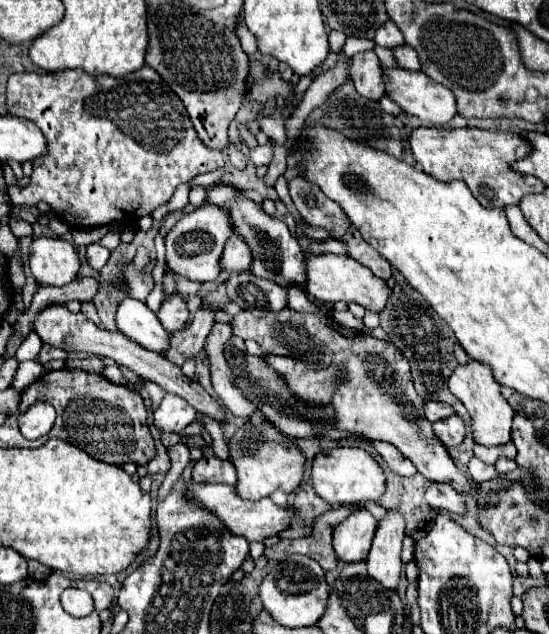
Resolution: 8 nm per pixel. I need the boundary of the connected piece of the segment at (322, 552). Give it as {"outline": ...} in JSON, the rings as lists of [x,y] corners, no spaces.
{"outline":[[[350,503],[350,505],[338,505],[336,509],[326,511],[322,517],[318,517],[314,521],[312,537],[296,539],[296,553],[302,553],[302,555],[316,559],[324,571],[336,569],[338,557],[336,557],[336,551],[332,547],[334,525],[340,523],[342,519],[346,519],[346,515],[350,515],[362,507],[364,507],[362,503]]]}

